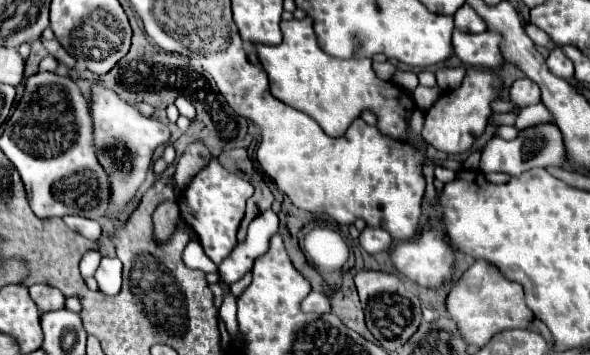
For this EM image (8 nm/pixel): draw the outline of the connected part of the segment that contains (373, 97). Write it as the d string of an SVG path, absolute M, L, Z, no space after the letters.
M302 19L302 21L282 21L280 25L282 29L282 43L276 45L276 47L270 47L270 45L256 45L256 51L258 51L258 59L264 67L264 71L268 73L268 79L270 79L270 91L276 99L304 111L306 115L310 115L312 119L318 121L318 125L324 129L326 135L330 137L340 137L348 125L360 117L360 113L364 109L372 109L376 115L378 115L378 129L384 133L384 135L390 135L394 139L400 139L400 141L408 141L408 125L410 125L410 115L414 111L414 101L412 97L406 93L406 91L400 91L398 87L394 89L392 95L384 95L380 91L380 81L372 69L372 61L370 59L336 59L336 57L330 57L326 55L320 47L318 47L318 41L316 41L316 35L314 35L314 29L312 29L312 19Z

